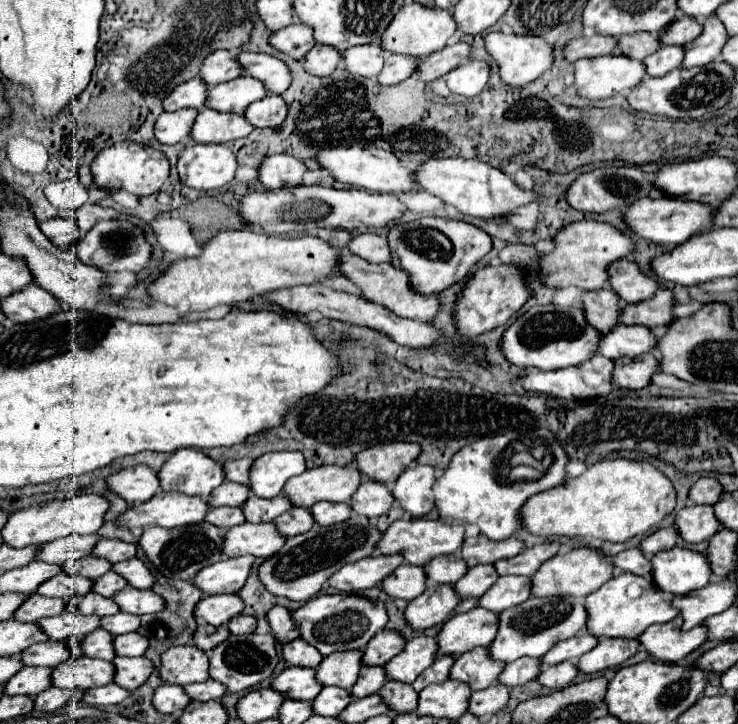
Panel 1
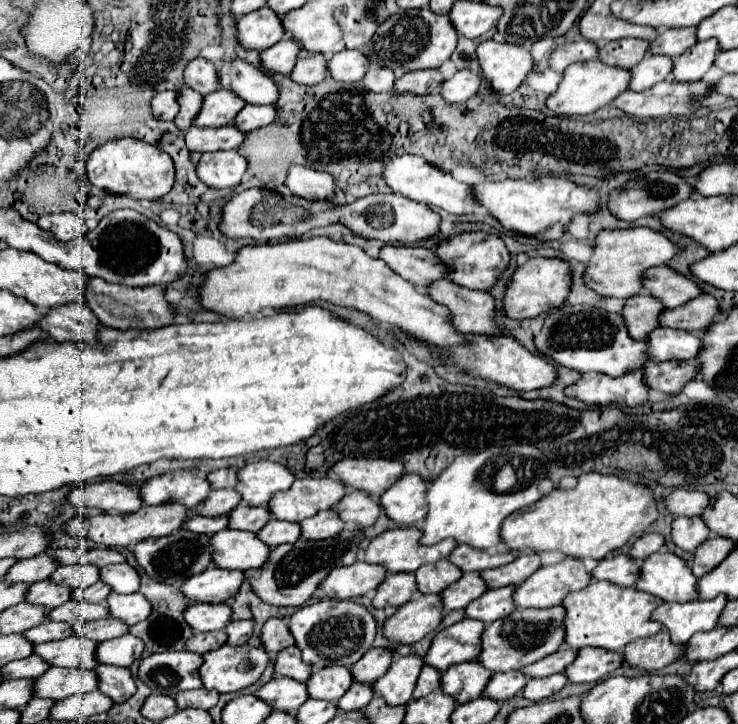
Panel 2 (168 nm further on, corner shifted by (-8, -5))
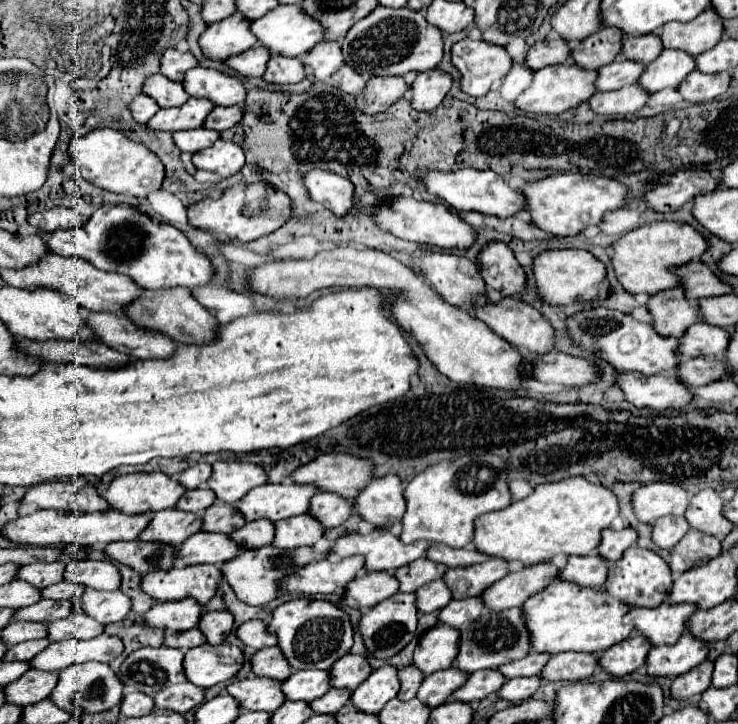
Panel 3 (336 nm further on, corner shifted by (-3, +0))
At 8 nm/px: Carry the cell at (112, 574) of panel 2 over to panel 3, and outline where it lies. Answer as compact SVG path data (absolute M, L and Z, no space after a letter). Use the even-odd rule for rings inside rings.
M69 561L65 569L65 579L79 583L89 589L119 589L119 569L113 561Z

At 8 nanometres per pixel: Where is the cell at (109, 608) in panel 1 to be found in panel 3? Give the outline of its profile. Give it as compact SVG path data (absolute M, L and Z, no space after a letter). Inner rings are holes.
M41 599L35 605L23 607L15 613L15 621L39 621L39 623L51 623L55 619L65 619L73 613L73 601L51 601Z

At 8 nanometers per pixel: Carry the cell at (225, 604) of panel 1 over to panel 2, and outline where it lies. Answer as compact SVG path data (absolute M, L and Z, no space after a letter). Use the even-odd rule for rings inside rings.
M188 604L184 610L184 620L194 632L214 632L222 630L230 620L228 604Z

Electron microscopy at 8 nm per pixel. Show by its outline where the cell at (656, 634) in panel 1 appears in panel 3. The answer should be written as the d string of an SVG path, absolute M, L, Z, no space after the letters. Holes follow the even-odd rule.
M635 631L625 641L607 649L599 657L599 663L607 673L611 673L615 677L625 677L645 665L649 651L651 651L651 643L647 643L647 639L643 639L643 635L639 635L639 631Z

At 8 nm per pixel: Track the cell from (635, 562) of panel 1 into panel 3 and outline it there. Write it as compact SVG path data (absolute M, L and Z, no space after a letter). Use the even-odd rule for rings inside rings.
M597 553L585 555L585 557L569 557L567 567L561 571L561 579L599 589L607 581L609 565L611 565L611 561L601 559Z

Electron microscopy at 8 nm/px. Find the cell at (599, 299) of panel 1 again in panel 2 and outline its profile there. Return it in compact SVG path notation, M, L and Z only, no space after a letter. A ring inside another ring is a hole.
M640 294L640 296L628 298L622 316L624 316L624 322L628 324L628 332L636 340L648 340L648 336L660 328L658 316L664 310L666 308L658 298L650 294Z

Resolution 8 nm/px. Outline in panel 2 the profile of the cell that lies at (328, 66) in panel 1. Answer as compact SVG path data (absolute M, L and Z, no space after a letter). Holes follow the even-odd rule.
M302 50L298 54L298 60L296 60L296 66L292 68L290 72L290 78L298 84L306 84L306 86L312 86L312 84L318 84L320 80L326 78L326 60L324 56L316 54L316 52L308 52L308 50Z

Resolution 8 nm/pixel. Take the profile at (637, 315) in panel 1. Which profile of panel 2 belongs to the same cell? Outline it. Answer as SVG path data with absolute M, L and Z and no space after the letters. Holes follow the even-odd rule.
M704 294L696 300L690 300L688 304L682 304L680 308L664 310L660 316L660 324L668 328L672 326L688 332L698 332L698 336L702 336L714 324L718 312L718 300L714 296Z

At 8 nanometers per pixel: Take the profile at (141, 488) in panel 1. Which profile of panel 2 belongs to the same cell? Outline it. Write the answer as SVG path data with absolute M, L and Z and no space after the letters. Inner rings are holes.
M102 480L96 484L86 484L74 488L68 500L78 508L98 508L104 512L136 512L144 504L140 500L140 492L132 490L124 484Z

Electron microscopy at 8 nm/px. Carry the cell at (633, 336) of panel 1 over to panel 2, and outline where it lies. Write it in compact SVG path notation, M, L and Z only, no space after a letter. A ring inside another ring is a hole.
M660 328L648 338L648 354L656 362L692 360L702 352L702 340L686 330Z

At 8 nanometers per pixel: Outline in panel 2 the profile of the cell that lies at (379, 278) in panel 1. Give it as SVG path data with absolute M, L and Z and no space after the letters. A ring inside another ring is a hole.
M440 280L440 284L432 284L432 288L428 288L428 294L432 300L440 300L440 304L450 308L452 324L456 324L460 332L486 336L504 334L502 326L496 322L496 306L490 292L478 292L448 280Z

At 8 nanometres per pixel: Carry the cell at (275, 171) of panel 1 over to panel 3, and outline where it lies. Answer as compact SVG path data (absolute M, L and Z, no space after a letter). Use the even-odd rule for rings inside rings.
M311 169L301 179L309 197L335 215L345 215L353 207L353 185L345 177L325 169Z

